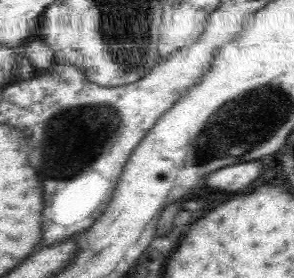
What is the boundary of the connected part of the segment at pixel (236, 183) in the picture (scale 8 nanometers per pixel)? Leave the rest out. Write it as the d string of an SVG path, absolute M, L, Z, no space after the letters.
M262 159L229 165L208 175L203 185L215 191L219 189L232 189L232 191L244 190L246 187L250 187L262 175L262 169L264 169Z

